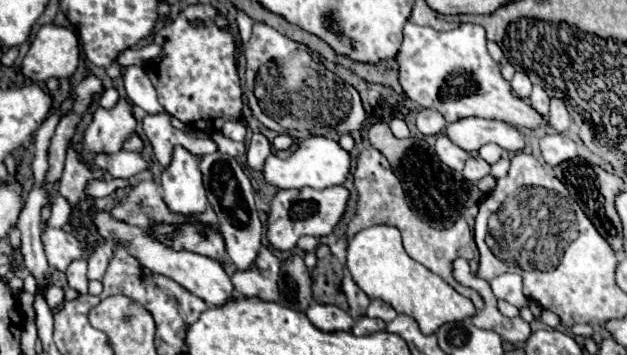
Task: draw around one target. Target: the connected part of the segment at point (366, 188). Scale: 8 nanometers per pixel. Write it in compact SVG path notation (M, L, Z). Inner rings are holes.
M370 147L360 151L358 155L358 163L356 163L356 171L354 171L354 187L358 191L358 203L356 203L356 213L352 217L352 221L348 223L348 231L346 231L346 241L350 241L358 231L372 227L372 225L392 225L398 227L398 231L402 233L402 241L406 247L406 253L416 259L418 263L422 263L426 269L430 269L432 273L440 275L450 287L454 287L460 295L468 297L476 309L484 307L482 297L468 287L462 287L460 283L454 281L452 277L452 269L450 263L460 255L464 259L472 259L472 249L470 249L470 229L468 223L464 219L456 221L452 227L448 229L432 229L430 225L426 225L424 221L416 219L416 215L410 211L406 199L404 199L404 191L402 185L398 181L398 177L392 173L390 163L386 161L384 155L380 155L378 149Z

